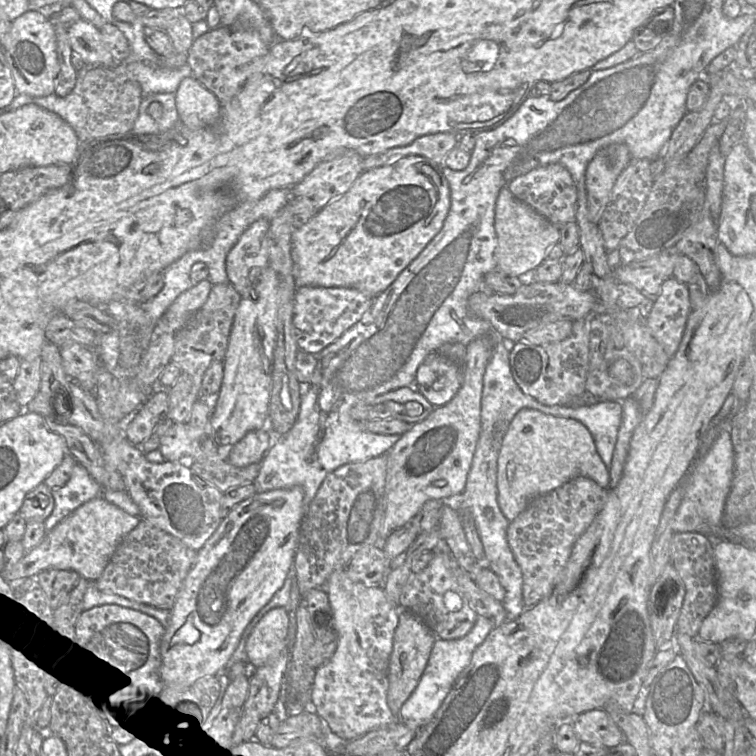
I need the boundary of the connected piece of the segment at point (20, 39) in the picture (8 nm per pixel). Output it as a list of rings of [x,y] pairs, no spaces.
[[[44,11],[25,12],[12,22],[10,49],[6,52],[18,94],[45,97],[54,93],[59,74],[56,28]]]

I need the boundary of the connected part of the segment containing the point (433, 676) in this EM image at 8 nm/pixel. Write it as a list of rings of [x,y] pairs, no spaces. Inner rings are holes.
[[[478,617],[473,628],[463,638],[436,639],[424,673],[414,692],[401,707],[396,720],[417,730],[424,727],[440,708],[454,682],[470,663],[472,654],[487,638],[493,627],[494,625],[487,618]]]

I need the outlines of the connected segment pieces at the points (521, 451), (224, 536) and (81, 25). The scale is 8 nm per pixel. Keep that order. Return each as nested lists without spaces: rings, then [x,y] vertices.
[[[521,409],[507,426],[497,459],[497,499],[506,519],[513,521],[536,497],[580,476],[609,487],[610,470],[599,456],[587,427],[572,418]]]
[[[300,486],[256,492],[237,504],[197,551],[196,560],[169,610],[160,641],[157,680],[161,692],[184,690],[202,677],[220,677],[225,672],[248,625],[282,588],[288,576],[293,575],[293,560],[304,516],[303,501],[304,491]]]
[[[79,19],[67,27],[69,42],[74,54],[85,64],[100,67],[114,67],[123,64],[114,59],[106,48],[99,28],[84,19]]]

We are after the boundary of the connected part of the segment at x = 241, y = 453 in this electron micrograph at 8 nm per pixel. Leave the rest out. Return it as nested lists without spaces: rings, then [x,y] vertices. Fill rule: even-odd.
[[[264,427],[248,432],[232,447],[227,461],[236,467],[260,463],[270,448],[269,429]]]

